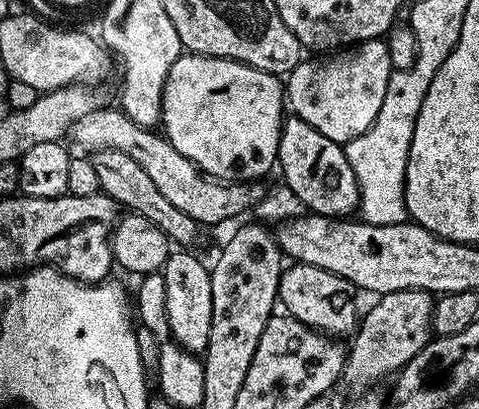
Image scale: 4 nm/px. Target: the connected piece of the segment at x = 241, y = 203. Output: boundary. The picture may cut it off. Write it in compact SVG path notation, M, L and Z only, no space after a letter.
M102 106L73 124L71 137L81 147L78 149L89 154L102 150L127 154L127 158L133 158L139 162L139 166L143 166L143 170L147 170L159 194L163 194L163 198L167 198L175 210L183 210L187 218L195 218L197 225L221 224L244 212L252 213L253 208L265 197L267 188L264 183L215 180L201 171L195 162L191 162L191 158L179 154L179 150L175 150L175 146L171 146L171 142L160 131L143 128L131 122L124 112L113 108Z

